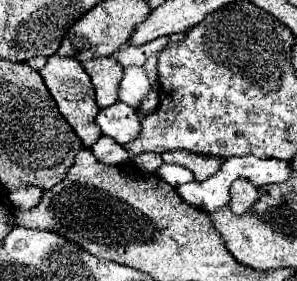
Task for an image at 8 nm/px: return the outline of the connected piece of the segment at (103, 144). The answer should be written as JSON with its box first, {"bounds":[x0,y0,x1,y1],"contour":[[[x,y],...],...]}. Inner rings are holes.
{"bounds":[91,136,129,166],"contour":[[[101,136],[101,138],[91,146],[91,150],[93,150],[93,156],[95,156],[99,162],[103,162],[103,164],[113,164],[113,166],[117,166],[117,164],[123,164],[123,162],[129,160],[127,150],[125,150],[121,144],[117,144],[115,140],[111,140],[109,136]]]}

